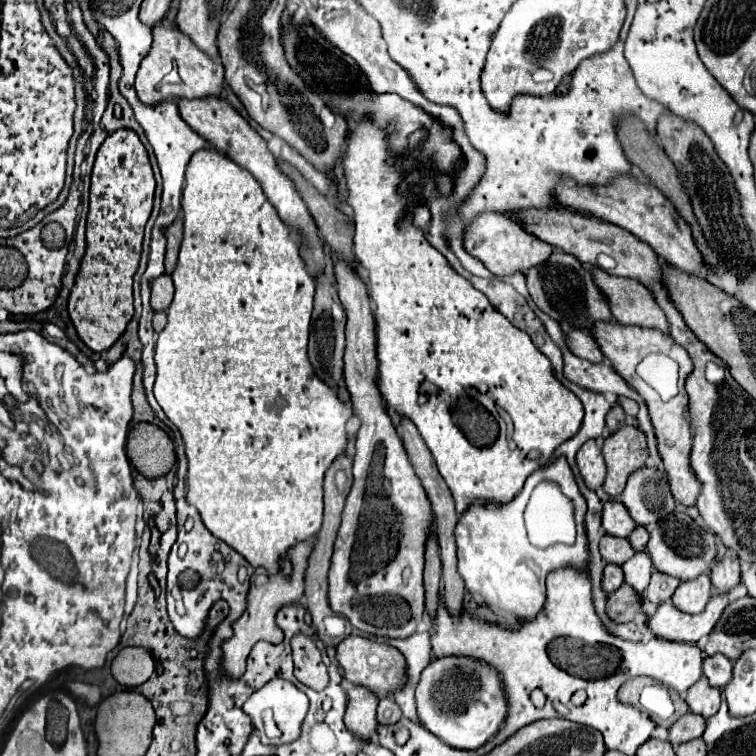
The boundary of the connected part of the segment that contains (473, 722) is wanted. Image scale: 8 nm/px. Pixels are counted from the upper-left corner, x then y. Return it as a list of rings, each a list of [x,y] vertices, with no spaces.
[[[468,657],[434,659],[416,687],[416,705],[422,725],[456,749],[482,747],[504,723],[506,697],[494,667]]]

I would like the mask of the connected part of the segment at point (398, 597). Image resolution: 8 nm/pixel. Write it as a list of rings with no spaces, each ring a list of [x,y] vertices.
[[[334,259],[338,295],[348,315],[346,325],[346,355],[344,355],[344,381],[350,393],[354,415],[360,419],[356,433],[356,455],[354,455],[354,483],[342,511],[342,525],[334,543],[334,555],[328,575],[328,601],[334,613],[346,617],[356,629],[376,637],[410,637],[416,633],[418,623],[424,615],[424,543],[432,525],[432,507],[426,491],[416,477],[404,445],[396,433],[396,427],[384,407],[382,393],[378,391],[378,359],[376,359],[376,323],[370,307],[370,297],[364,281],[352,271],[348,261]]]

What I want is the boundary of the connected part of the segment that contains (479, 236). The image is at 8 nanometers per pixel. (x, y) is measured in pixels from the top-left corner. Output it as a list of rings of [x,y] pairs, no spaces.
[[[502,213],[480,215],[480,219],[476,219],[472,227],[468,227],[464,237],[464,247],[498,277],[512,275],[516,271],[526,273],[530,267],[544,263],[552,255],[552,245],[528,233],[522,227],[522,223],[516,221],[512,215],[502,215]]]

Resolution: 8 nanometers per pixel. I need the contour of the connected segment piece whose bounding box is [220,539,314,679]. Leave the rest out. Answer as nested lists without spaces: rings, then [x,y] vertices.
[[[306,539],[300,541],[296,545],[292,545],[288,549],[288,563],[292,567],[290,575],[284,575],[284,567],[278,567],[278,571],[274,575],[266,575],[266,569],[256,567],[254,575],[252,575],[252,583],[248,589],[248,605],[242,613],[242,617],[238,621],[232,623],[234,635],[230,639],[226,639],[222,643],[222,675],[230,677],[230,679],[240,679],[246,671],[246,657],[250,653],[250,649],[254,647],[254,643],[258,641],[274,641],[274,643],[282,643],[284,641],[284,633],[282,629],[276,625],[276,613],[286,607],[286,605],[294,605],[300,603],[304,597],[304,573],[308,567],[308,557],[314,549],[314,539]]]

